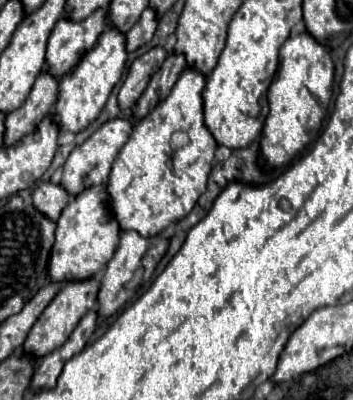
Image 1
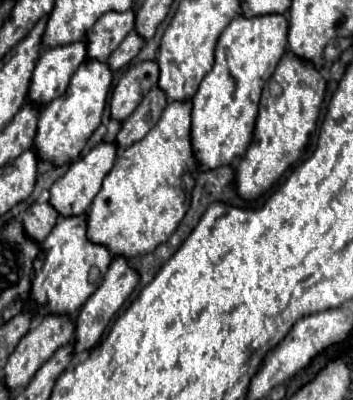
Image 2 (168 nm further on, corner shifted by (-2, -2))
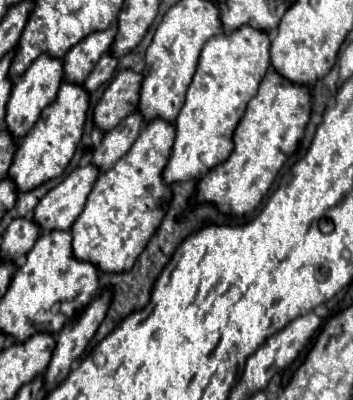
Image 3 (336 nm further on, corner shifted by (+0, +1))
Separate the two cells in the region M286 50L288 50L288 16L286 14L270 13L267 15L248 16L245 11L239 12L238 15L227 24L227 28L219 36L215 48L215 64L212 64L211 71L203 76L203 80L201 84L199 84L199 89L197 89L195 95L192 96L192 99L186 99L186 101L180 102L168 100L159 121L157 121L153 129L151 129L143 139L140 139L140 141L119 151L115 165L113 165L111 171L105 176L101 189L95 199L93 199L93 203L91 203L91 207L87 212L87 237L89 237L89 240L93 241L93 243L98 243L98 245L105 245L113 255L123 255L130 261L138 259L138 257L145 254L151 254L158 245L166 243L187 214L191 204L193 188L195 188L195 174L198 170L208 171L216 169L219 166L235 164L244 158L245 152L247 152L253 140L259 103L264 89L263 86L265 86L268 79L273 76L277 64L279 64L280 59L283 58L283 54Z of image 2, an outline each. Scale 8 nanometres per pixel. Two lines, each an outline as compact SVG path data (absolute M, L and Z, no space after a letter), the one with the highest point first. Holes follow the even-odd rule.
M241 11L227 24L215 48L215 64L192 96L191 139L199 170L235 164L253 140L263 86L288 50L288 16L248 16Z
M192 99L175 102L168 100L157 124L140 141L121 149L115 165L103 180L101 189L87 212L87 237L93 243L105 245L113 255L123 255L133 261L151 254L162 243L166 243L181 224L191 204L195 174L199 161L191 139Z

